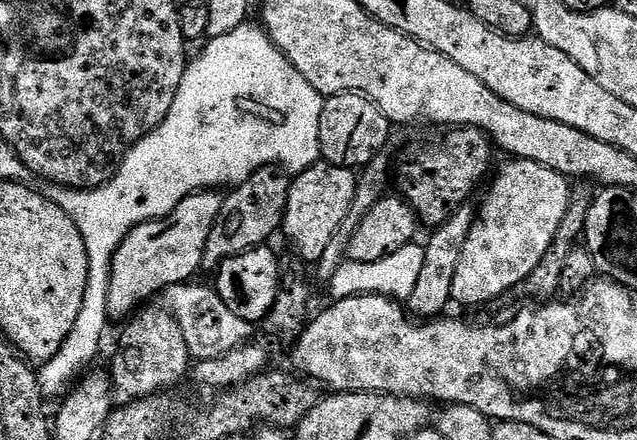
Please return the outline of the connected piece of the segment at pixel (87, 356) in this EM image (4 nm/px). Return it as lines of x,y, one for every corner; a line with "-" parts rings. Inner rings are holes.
251,25
238,26
225,36
210,39
206,43
208,46
196,58
194,55
190,59
177,96
173,100
173,108
169,108
165,120
152,134
146,134
137,145
128,150
119,170
106,184
96,190
55,188
50,191
51,201
66,212
73,224
77,224
81,240
85,240
91,267
85,300
81,304
77,324
73,324
73,332
65,336
65,344
61,344
57,354
38,367
39,387
44,399
58,399
72,385
71,377
78,370
86,371
86,366
98,356
103,333
109,327
107,285
111,279
111,259
115,257
120,243
133,227
171,214
173,208
177,208
177,204
181,204
181,200
185,200
190,194
207,192
212,188
219,188
215,187
219,185
234,188
256,170
278,164
288,175
294,176
320,161
319,129
324,95
319,94
317,88
309,84
309,80
305,80
305,76
275,46
275,41
262,25

